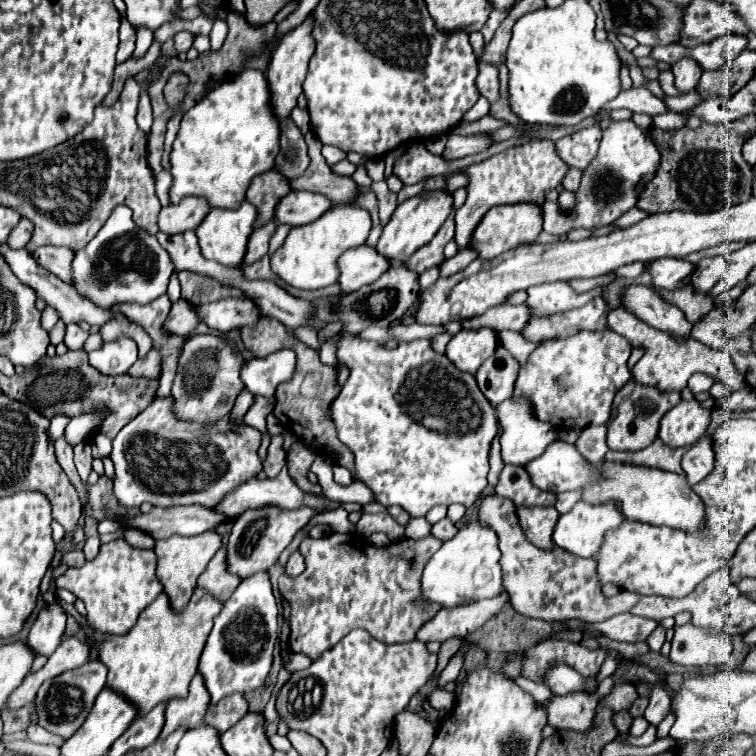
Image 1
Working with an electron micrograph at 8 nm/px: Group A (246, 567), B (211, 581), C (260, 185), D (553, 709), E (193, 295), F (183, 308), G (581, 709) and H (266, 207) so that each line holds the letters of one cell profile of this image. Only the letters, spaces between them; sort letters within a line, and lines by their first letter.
A
B
C H
D G
E
F

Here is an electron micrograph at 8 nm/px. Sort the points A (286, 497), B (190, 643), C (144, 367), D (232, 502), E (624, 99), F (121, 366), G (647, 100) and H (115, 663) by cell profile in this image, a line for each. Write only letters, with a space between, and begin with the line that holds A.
A D
B H
C
E G
F

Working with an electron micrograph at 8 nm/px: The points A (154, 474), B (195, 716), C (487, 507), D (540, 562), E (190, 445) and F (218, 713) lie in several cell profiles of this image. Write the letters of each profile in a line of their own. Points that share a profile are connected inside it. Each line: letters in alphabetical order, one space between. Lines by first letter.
A E
B
C D
F

